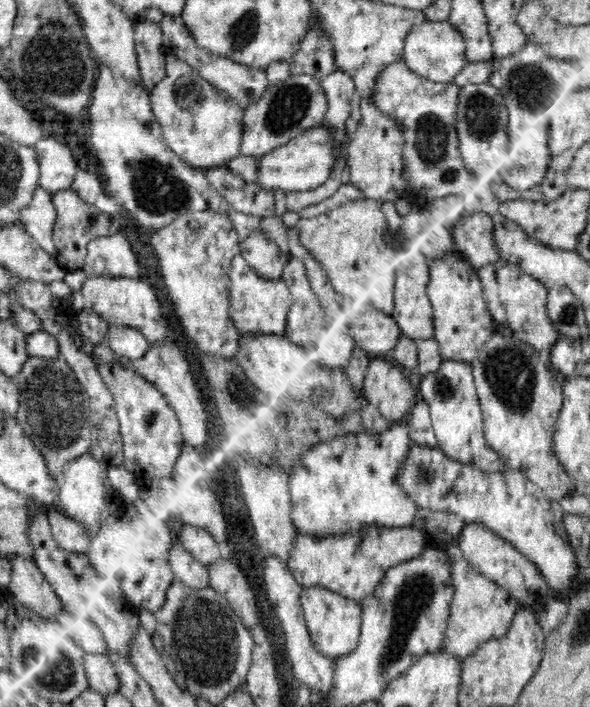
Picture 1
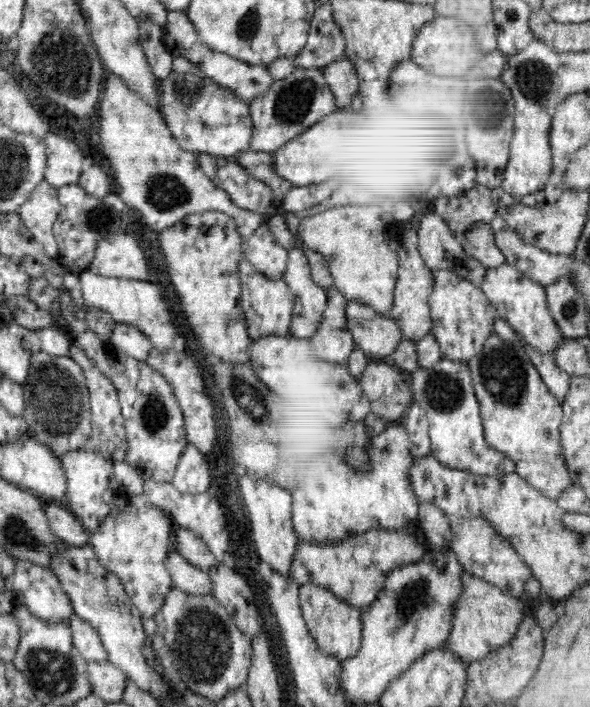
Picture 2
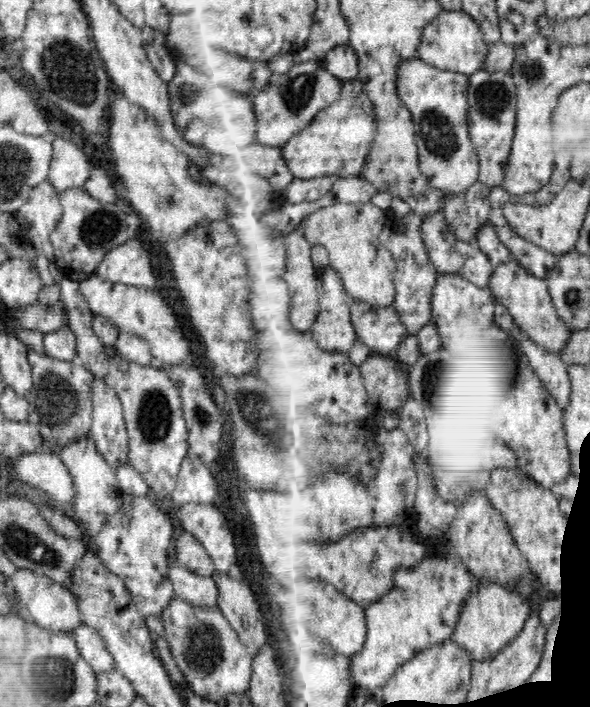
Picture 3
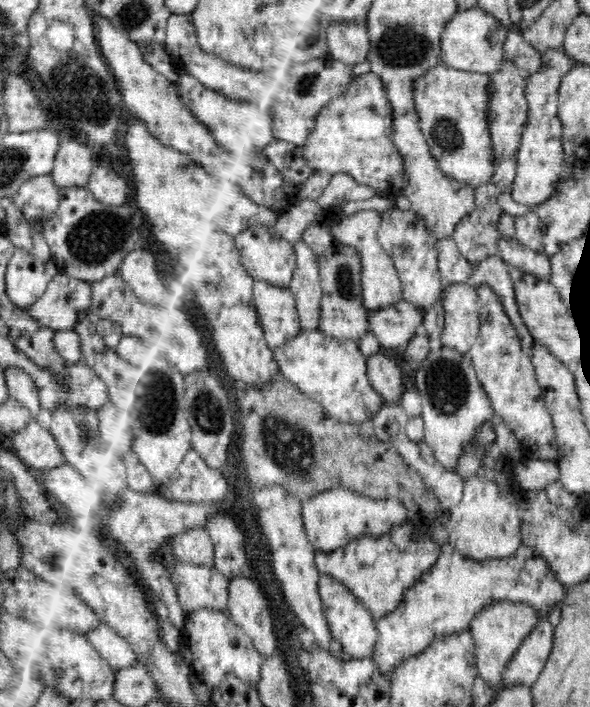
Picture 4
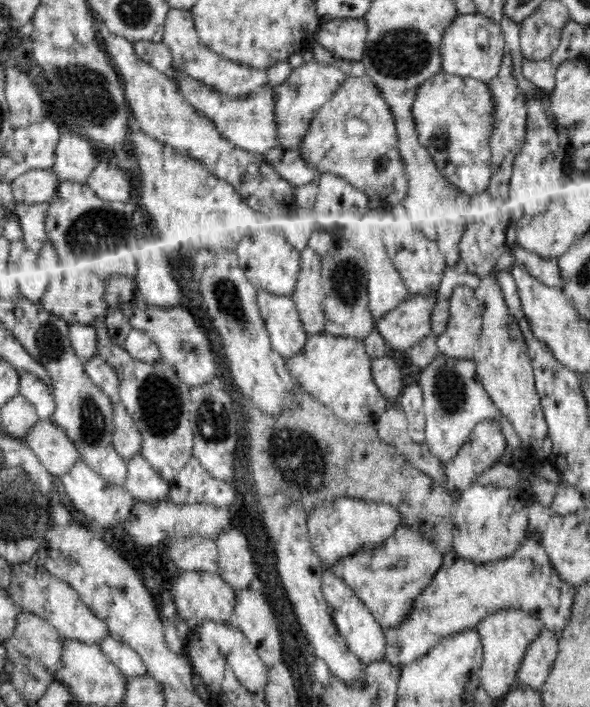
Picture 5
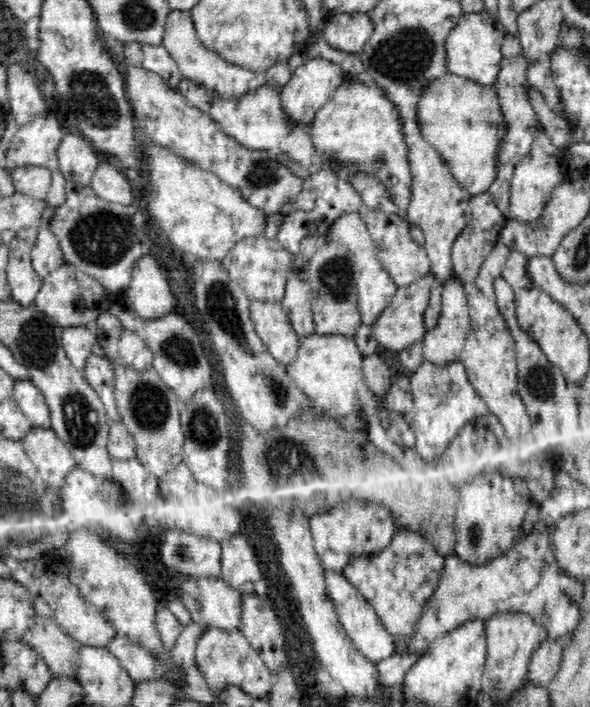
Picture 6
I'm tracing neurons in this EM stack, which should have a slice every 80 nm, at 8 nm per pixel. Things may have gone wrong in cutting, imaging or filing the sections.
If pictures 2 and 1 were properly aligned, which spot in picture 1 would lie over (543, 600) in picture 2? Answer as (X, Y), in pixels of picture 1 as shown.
(546, 597)

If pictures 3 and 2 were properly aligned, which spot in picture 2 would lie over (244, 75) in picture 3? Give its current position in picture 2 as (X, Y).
(245, 80)

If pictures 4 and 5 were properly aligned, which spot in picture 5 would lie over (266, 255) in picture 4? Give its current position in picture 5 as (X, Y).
(269, 259)

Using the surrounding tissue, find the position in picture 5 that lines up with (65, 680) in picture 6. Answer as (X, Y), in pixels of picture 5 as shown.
(64, 680)

